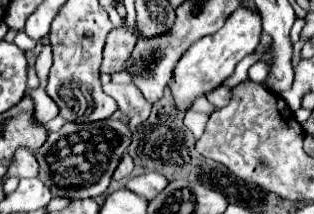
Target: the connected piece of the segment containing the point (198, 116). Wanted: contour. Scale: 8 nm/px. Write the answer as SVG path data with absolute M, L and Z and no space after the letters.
M191 110L191 112L185 114L185 126L191 130L191 134L195 138L199 138L203 134L207 120L209 120L207 114L201 114L201 112L195 112L195 110Z

